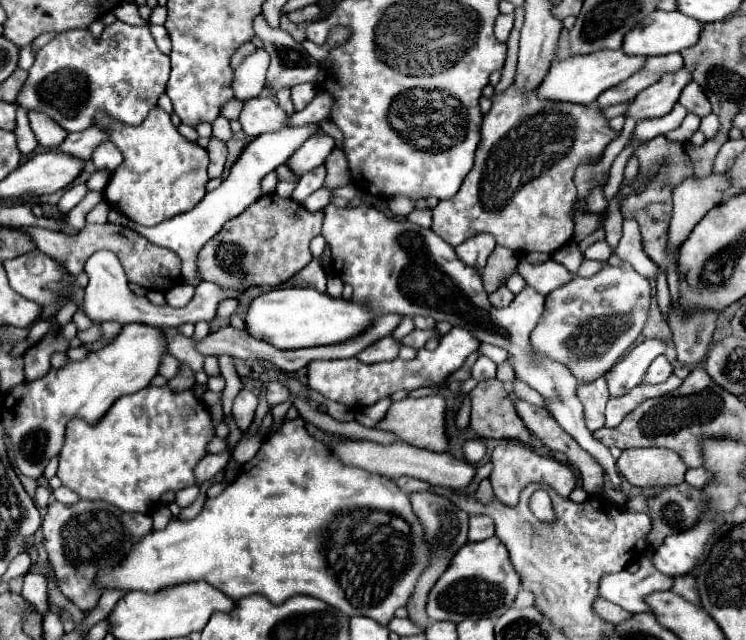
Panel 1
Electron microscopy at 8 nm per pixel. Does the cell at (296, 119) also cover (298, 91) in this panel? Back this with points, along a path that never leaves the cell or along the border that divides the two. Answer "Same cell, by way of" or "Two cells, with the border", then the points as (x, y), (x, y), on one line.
Two cells, with the border (296, 111), (299, 112), (304, 110), (312, 102), (316, 95), (317, 89)

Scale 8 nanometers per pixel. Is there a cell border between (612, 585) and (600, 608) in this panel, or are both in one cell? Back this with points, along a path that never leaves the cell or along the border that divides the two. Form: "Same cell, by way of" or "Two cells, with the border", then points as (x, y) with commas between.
Two cells, with the border (600, 598), (606, 599), (611, 603), (615, 603), (615, 605), (619, 605), (619, 607), (622, 607), (625, 611), (628, 611), (630, 614), (632, 614)

